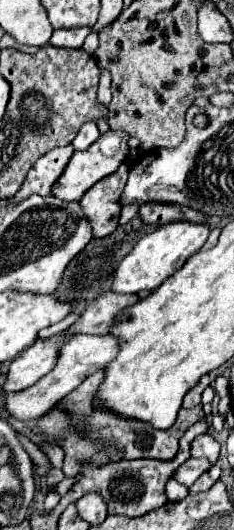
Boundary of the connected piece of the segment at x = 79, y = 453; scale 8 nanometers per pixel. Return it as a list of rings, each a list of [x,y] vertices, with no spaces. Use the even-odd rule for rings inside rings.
[[[197,405],[193,409],[181,409],[175,425],[169,431],[159,431],[159,429],[151,429],[151,425],[147,425],[143,421],[121,419],[121,417],[109,413],[109,411],[93,411],[93,417],[87,423],[87,437],[79,437],[77,431],[71,427],[69,419],[71,417],[65,411],[55,407],[47,415],[39,417],[39,427],[43,429],[45,435],[57,437],[61,441],[63,451],[65,451],[63,473],[65,473],[65,477],[75,477],[81,469],[81,465],[79,465],[81,461],[89,461],[89,463],[95,463],[95,465],[105,465],[105,463],[121,461],[121,459],[139,459],[139,457],[171,461],[177,455],[179,437],[187,431],[187,427],[205,419],[205,413],[203,413],[201,405]]]

